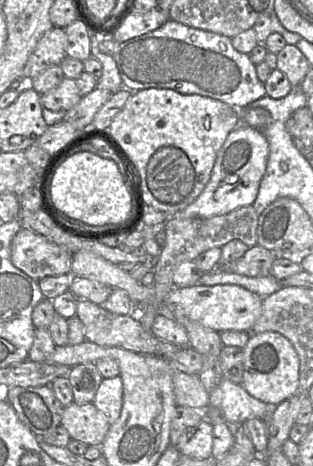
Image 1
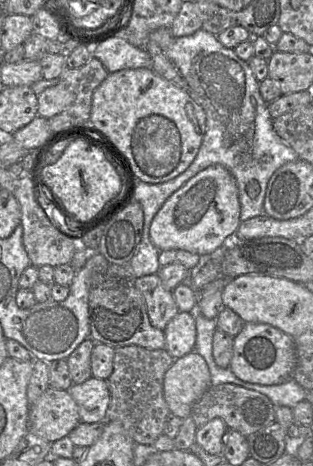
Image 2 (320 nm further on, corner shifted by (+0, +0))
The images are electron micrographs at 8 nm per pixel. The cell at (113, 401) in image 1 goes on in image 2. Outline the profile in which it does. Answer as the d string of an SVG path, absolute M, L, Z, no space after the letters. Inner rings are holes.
M90 377L81 384L74 384L68 392L78 405L80 421L95 423L107 420L110 393L107 381Z

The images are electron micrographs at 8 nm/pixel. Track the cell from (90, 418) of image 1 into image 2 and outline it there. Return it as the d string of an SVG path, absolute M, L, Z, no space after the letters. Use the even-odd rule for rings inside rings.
M48 387L30 404L29 432L50 443L68 436L80 422L78 405L68 390Z

